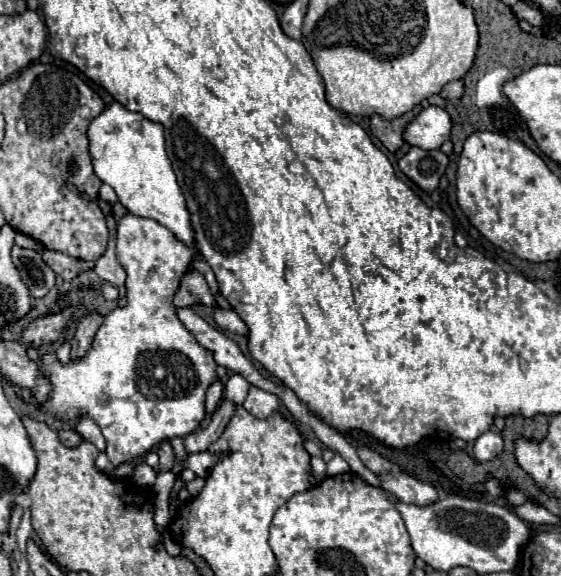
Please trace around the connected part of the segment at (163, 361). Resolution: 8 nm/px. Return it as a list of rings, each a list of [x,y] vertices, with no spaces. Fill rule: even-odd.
[[[128,213],[120,219],[116,229],[116,255],[128,273],[126,307],[116,307],[104,317],[104,323],[96,331],[94,341],[84,357],[70,359],[70,363],[62,365],[54,351],[42,353],[40,373],[48,379],[52,391],[48,399],[38,403],[36,407],[42,413],[66,423],[76,423],[82,415],[96,421],[108,443],[106,455],[118,467],[124,461],[138,465],[142,463],[142,455],[154,449],[154,445],[170,441],[172,437],[184,439],[188,433],[200,427],[206,417],[206,391],[212,383],[218,381],[218,365],[212,357],[212,351],[204,349],[174,313],[176,307],[172,303],[172,297],[180,287],[180,279],[190,263],[192,251],[184,243],[180,243],[168,229],[156,225],[156,221],[134,217]],[[102,395],[108,395],[108,399],[100,401]]]

